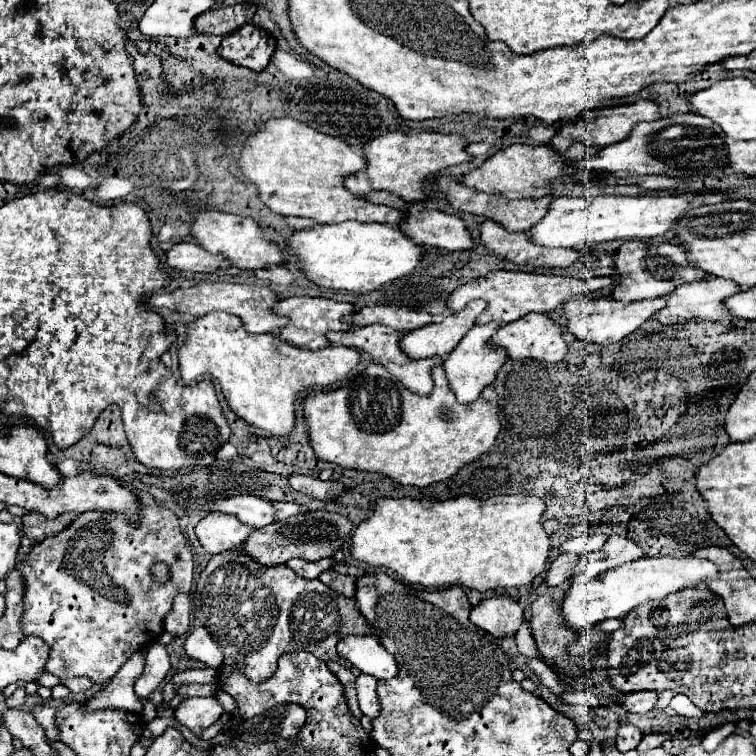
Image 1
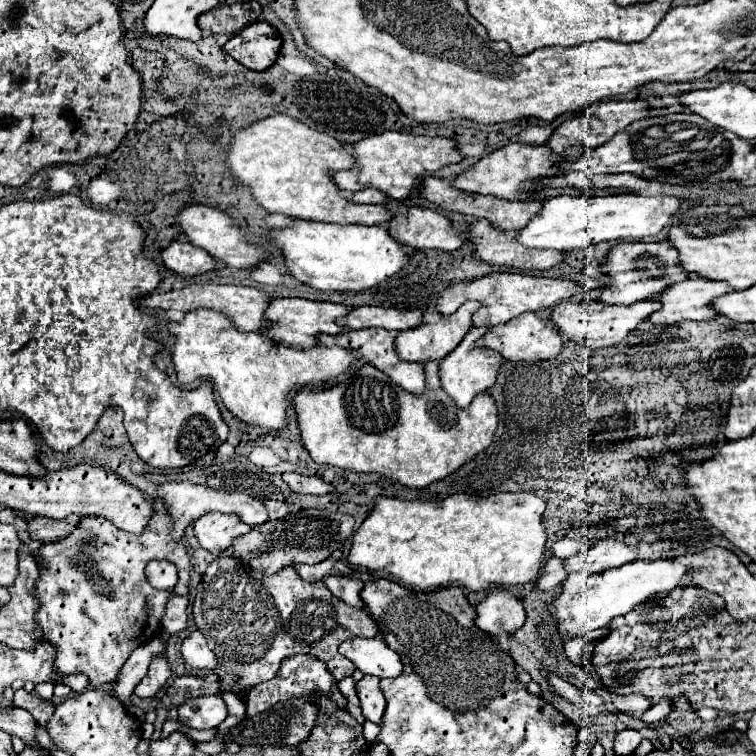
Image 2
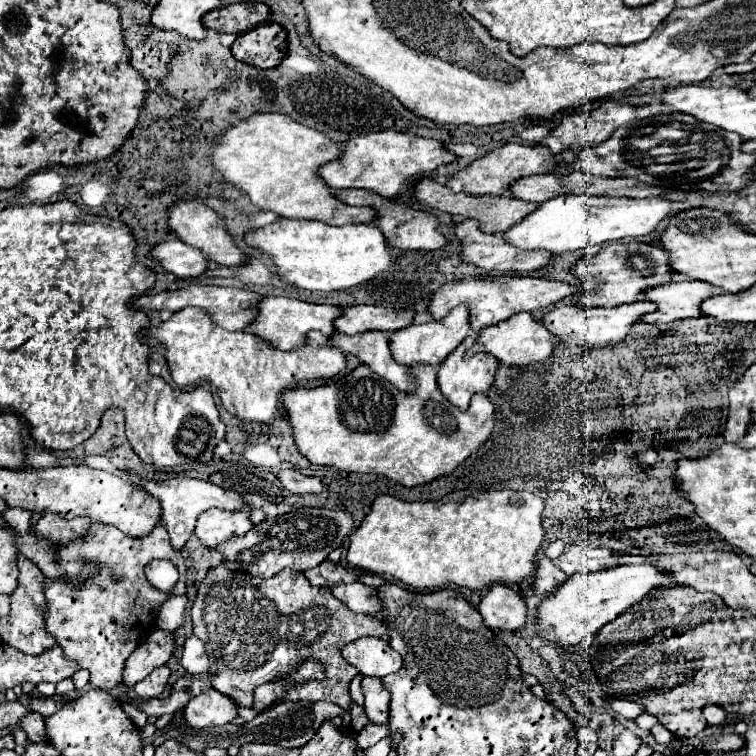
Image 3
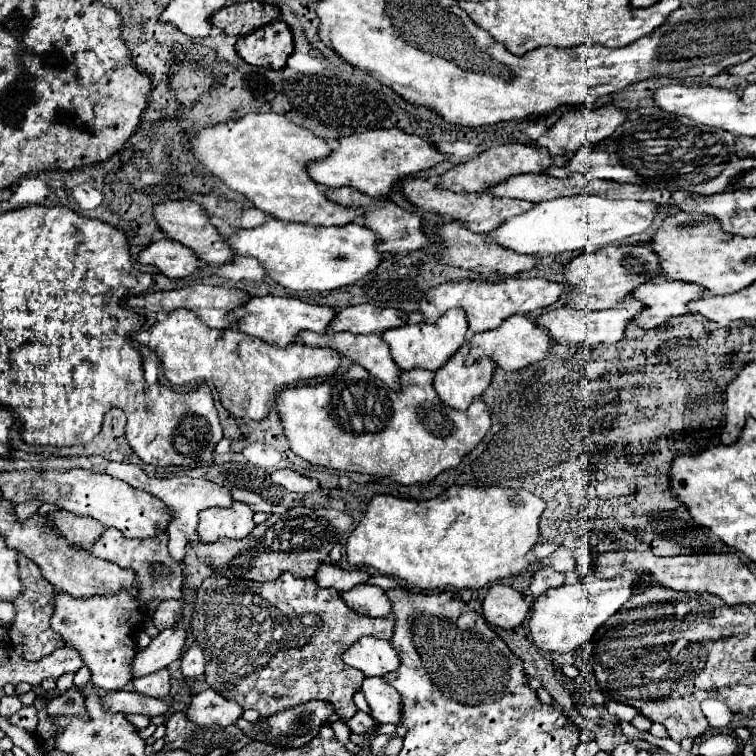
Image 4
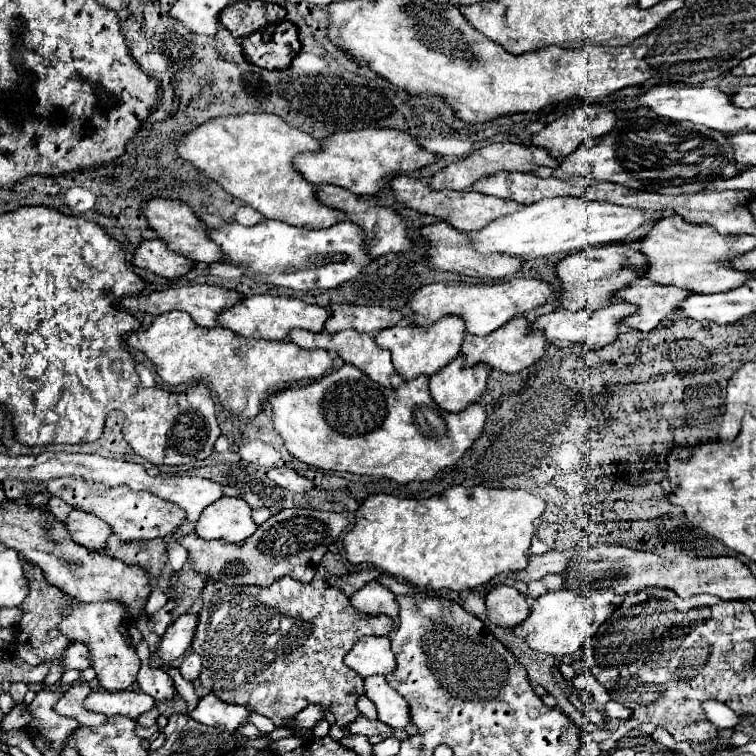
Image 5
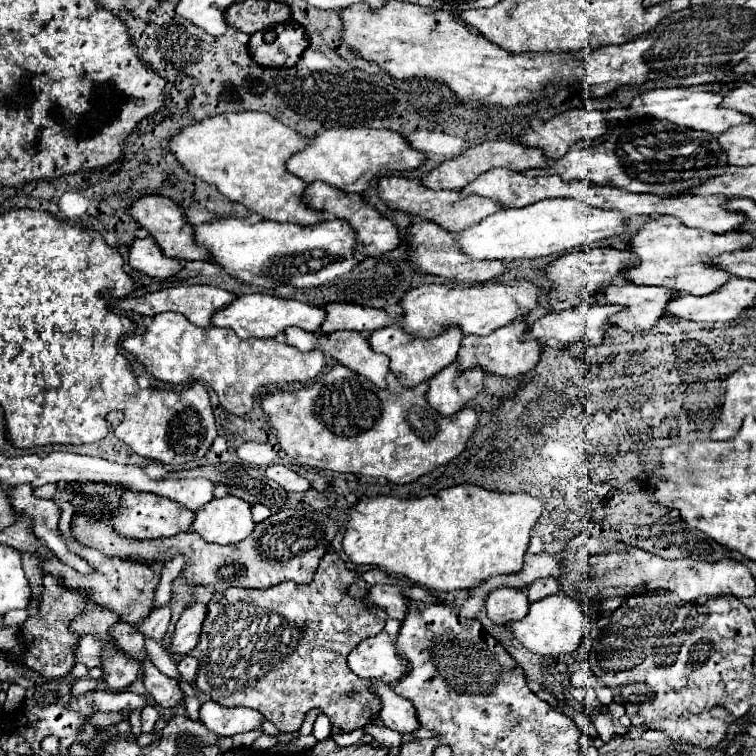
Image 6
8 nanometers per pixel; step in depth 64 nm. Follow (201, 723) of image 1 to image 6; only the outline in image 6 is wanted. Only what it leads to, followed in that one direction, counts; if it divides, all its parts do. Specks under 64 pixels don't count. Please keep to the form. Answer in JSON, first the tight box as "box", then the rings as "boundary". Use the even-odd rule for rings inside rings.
{"box":[200,700,264,736],"boundary":[[[212,700],[202,704],[200,716],[202,716],[202,724],[218,736],[234,736],[240,732],[260,730],[264,722],[264,716],[260,716],[260,712],[256,710],[224,708],[220,704],[214,704]]]}

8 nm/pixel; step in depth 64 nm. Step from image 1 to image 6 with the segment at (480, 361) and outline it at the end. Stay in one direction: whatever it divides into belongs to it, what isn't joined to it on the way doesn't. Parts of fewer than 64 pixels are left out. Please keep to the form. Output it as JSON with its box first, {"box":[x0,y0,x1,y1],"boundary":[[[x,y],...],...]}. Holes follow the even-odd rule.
{"box":[426,364,484,416],"boundary":[[[450,364],[446,366],[444,370],[440,370],[436,376],[432,376],[428,380],[428,392],[426,392],[426,400],[428,404],[440,412],[442,416],[452,416],[456,414],[458,410],[462,410],[480,390],[484,388],[484,372],[482,368],[470,368],[466,372],[460,372],[458,370],[458,364]]]}

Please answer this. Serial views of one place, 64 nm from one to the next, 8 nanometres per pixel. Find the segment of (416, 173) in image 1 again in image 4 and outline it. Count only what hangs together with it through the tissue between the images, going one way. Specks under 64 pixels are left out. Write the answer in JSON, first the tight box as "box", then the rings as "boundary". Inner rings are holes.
{"box":[306,130,446,198],"boundary":[[[366,130],[338,140],[338,148],[334,148],[330,156],[310,162],[306,166],[306,172],[314,178],[316,184],[322,184],[326,188],[352,186],[362,194],[382,198],[398,184],[398,180],[404,180],[414,172],[432,168],[446,158],[446,154],[440,154],[430,142],[422,140],[420,136],[406,134],[402,130]]]}

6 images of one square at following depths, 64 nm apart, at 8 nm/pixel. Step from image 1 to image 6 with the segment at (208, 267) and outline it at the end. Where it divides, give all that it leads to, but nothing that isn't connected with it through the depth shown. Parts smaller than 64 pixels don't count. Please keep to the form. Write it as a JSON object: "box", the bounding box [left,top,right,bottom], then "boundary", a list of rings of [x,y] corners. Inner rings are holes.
{"box":[128,236,182,278],"boundary":[[[150,236],[142,240],[134,240],[130,244],[128,264],[130,268],[144,272],[152,278],[170,278],[182,270],[180,260],[164,256],[162,250],[156,248],[156,242],[152,242]]]}

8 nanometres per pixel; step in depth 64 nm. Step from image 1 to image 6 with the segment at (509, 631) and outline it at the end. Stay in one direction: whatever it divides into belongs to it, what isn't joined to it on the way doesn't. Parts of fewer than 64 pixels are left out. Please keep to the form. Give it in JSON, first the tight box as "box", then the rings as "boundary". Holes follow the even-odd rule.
{"box":[486,588,530,624],"boundary":[[[496,588],[486,598],[488,618],[496,624],[510,624],[522,620],[528,614],[530,602],[526,594],[516,588]]]}

